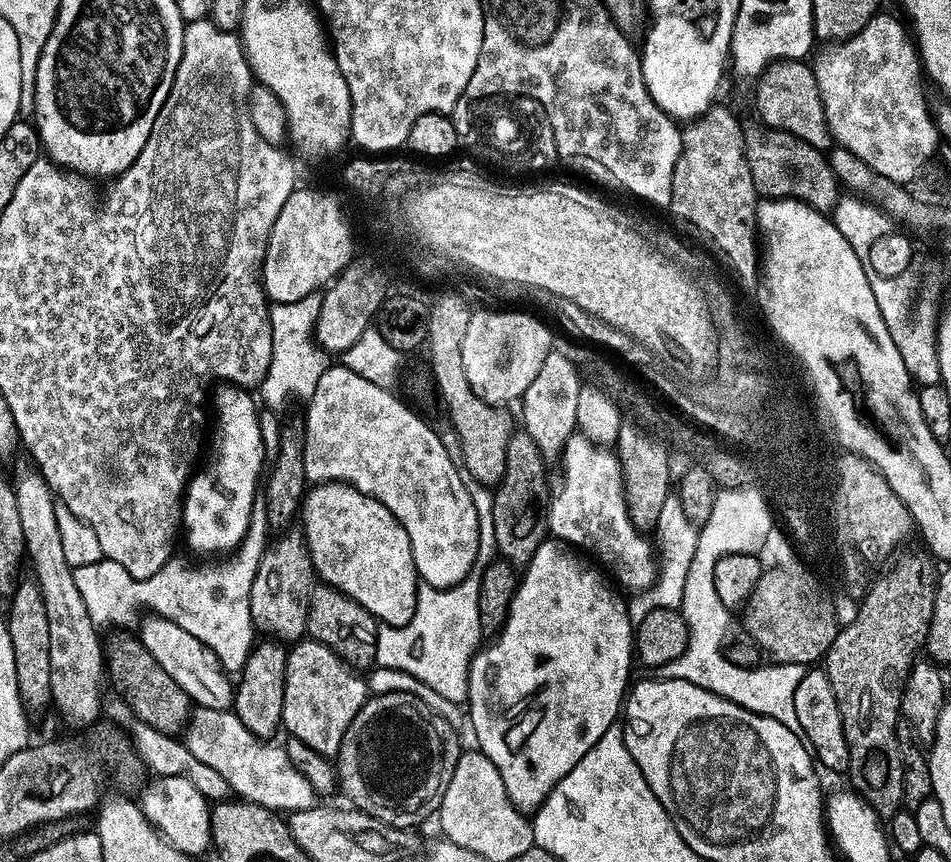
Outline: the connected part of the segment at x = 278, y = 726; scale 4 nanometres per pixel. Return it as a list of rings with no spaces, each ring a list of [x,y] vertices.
[[[276,642],[257,643],[245,668],[238,676],[235,689],[234,713],[246,726],[250,734],[267,742],[275,741],[275,736],[282,732],[284,723],[284,703],[286,702],[286,670],[288,669],[287,647]]]

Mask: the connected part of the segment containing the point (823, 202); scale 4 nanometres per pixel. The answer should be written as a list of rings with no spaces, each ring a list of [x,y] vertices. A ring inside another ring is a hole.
[[[755,127],[747,129],[744,149],[757,193],[770,200],[797,200],[814,210],[832,214],[841,202],[842,185],[832,170],[829,157],[821,149],[802,142],[802,138],[794,138],[794,134]]]

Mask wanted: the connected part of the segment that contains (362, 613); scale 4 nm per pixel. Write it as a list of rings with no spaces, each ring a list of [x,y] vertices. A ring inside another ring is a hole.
[[[316,586],[310,598],[310,614],[308,615],[308,636],[322,646],[334,650],[338,658],[357,670],[372,670],[377,667],[378,658],[378,622],[358,602],[354,602],[346,594],[336,588]]]

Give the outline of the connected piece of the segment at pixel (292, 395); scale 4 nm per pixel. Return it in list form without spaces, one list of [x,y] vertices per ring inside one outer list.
[[[319,295],[307,297],[297,304],[277,304],[271,309],[274,352],[268,376],[262,385],[262,393],[264,392],[266,402],[264,404],[277,414],[283,413],[283,408],[291,400],[311,400],[312,395],[318,390],[318,382],[322,382],[322,378],[328,372],[329,353],[316,342],[316,323],[321,310],[322,299]]]

